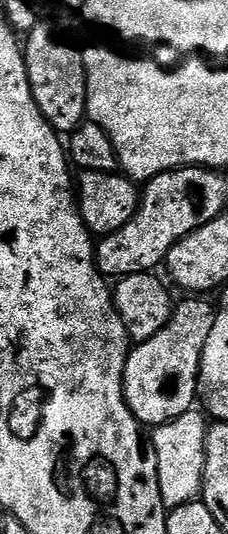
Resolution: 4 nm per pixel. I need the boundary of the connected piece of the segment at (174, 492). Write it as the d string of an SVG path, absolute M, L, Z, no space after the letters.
M190 411L179 415L166 425L158 425L152 430L151 444L157 456L159 467L159 491L167 507L185 505L200 494L205 478L205 435L207 417L204 412Z

